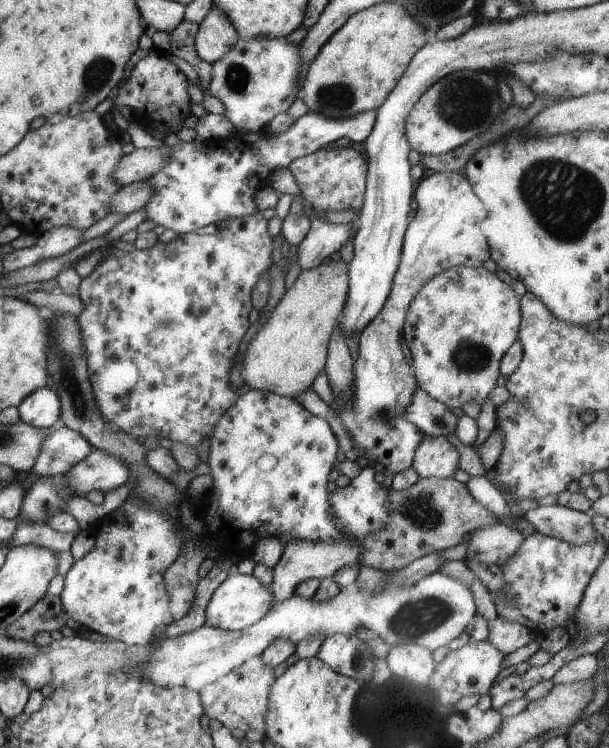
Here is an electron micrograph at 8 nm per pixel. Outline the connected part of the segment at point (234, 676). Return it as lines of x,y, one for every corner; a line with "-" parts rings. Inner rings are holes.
259,655
244,660
227,674
220,676
198,690
203,712
209,718
215,718
222,726
233,730
259,730
264,732
264,714
271,685
276,679
273,668
267,666

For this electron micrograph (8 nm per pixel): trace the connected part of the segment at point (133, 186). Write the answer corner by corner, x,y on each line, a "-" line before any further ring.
135,181
123,185
111,199
110,212
128,215
145,207
151,200
154,188
147,181

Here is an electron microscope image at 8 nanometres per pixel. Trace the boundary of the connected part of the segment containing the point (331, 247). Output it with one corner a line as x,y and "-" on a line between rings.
305,206
303,215
310,220
311,226
297,245
297,264
301,271
306,271
337,251
349,236
350,230
357,227
357,223
326,223
317,218
309,206

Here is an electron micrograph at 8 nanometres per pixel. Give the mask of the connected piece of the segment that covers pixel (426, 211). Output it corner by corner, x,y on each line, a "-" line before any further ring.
438,172
424,175
414,186
415,215
407,223
391,286
379,312
360,330
358,354
352,363
352,396
341,405
335,398
329,406
361,448
368,464
379,462
384,468
401,472
412,466
412,456
423,434
403,420
402,412
416,386
414,372
407,365
399,337
408,304
421,285
449,267
479,267
490,258
486,238
481,232
485,208
471,192
462,172

